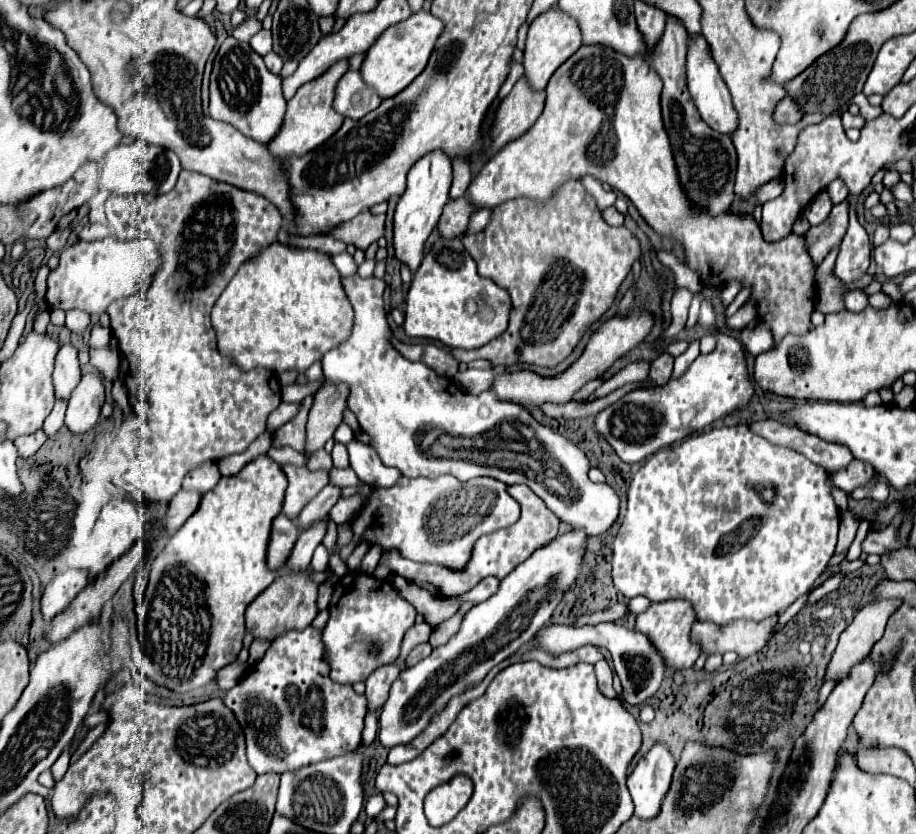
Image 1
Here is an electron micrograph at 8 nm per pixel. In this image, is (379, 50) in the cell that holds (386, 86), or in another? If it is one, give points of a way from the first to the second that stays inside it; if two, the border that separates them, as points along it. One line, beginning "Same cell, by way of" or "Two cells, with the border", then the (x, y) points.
Same cell, by way of (391, 82)

